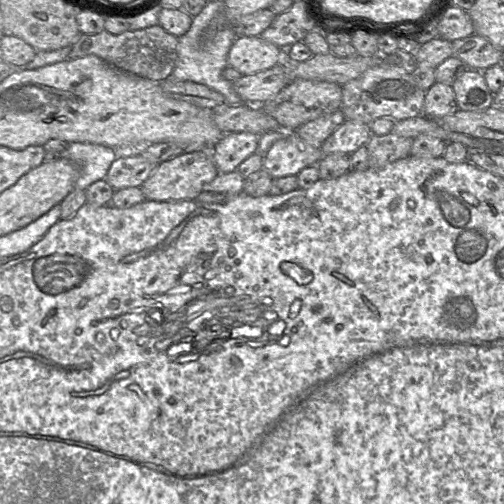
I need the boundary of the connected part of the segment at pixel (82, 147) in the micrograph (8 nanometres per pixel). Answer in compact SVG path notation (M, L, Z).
M72 142L69 143L60 158L73 161L79 168L79 176L74 189L86 190L96 181L105 179L109 167L118 157L118 151L104 145Z

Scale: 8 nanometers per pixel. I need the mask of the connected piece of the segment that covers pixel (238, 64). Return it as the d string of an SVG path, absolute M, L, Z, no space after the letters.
M238 36L227 62L242 75L251 75L282 63L282 49L259 36Z

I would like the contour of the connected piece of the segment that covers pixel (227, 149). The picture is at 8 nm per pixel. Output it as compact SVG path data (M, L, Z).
M249 132L226 133L210 149L210 156L219 173L229 173L258 150L259 136Z

